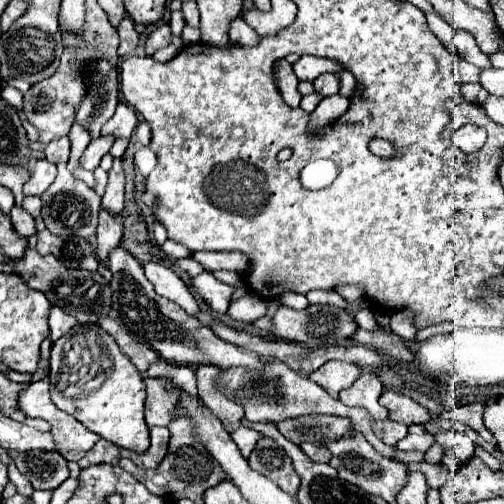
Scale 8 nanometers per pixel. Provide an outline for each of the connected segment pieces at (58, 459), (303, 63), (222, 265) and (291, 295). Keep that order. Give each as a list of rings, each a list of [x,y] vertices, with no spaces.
[[[31,450],[31,452],[9,452],[15,458],[19,472],[33,484],[35,490],[55,490],[69,478],[67,460],[51,450]]]
[[[301,56],[295,64],[293,70],[300,81],[313,82],[319,74],[325,72],[343,72],[345,68],[339,62],[333,62],[331,58],[317,58],[317,56]]]
[[[195,252],[193,258],[201,262],[207,272],[233,270],[245,274],[249,270],[249,258],[241,252]]]
[[[285,292],[285,294],[281,296],[281,304],[287,304],[287,306],[297,308],[297,310],[301,310],[301,308],[307,308],[307,306],[309,306],[309,302],[307,302],[305,294],[297,294],[297,292]]]

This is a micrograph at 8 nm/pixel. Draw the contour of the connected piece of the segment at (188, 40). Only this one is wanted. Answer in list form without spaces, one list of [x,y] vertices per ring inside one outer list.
[[[185,26],[181,38],[183,38],[183,44],[185,44],[185,46],[189,46],[189,44],[199,44],[199,42],[201,42],[201,32],[199,32],[199,28]]]

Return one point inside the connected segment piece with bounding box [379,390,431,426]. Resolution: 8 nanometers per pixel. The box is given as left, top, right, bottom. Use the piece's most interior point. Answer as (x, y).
(401, 409)

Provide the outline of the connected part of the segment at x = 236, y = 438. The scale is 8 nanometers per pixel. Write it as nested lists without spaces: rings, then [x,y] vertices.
[[[241,426],[239,430],[235,430],[235,432],[231,434],[231,438],[233,438],[233,442],[239,446],[241,454],[247,458],[247,456],[253,452],[257,440],[263,438],[263,434],[259,434],[259,432],[255,432],[255,430],[249,430],[249,428],[243,428],[243,426]]]

